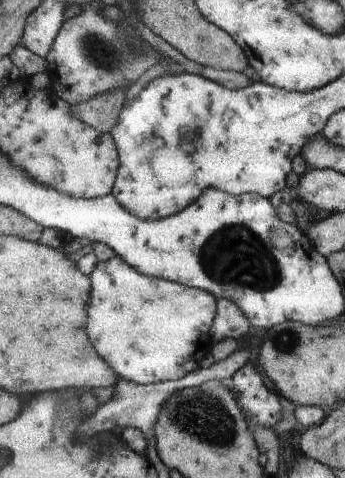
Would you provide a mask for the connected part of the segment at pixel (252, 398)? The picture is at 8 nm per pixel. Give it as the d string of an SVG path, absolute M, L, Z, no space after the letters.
M247 364L241 368L240 372L234 377L234 393L238 398L241 408L245 410L247 418L249 418L251 428L259 428L259 426L266 426L272 428L276 432L276 427L281 420L283 420L283 404L281 404L279 393L271 392L261 376L258 368L254 365Z

